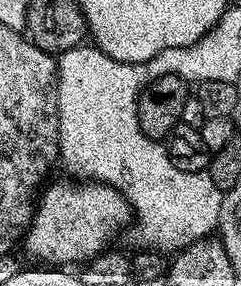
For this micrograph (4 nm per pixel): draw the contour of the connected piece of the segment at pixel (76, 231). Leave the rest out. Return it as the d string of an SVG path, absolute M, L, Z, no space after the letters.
M89 181L77 188L73 183L53 183L40 192L33 222L23 235L23 247L45 265L88 264L110 246L109 243L135 216L124 195L100 181Z

